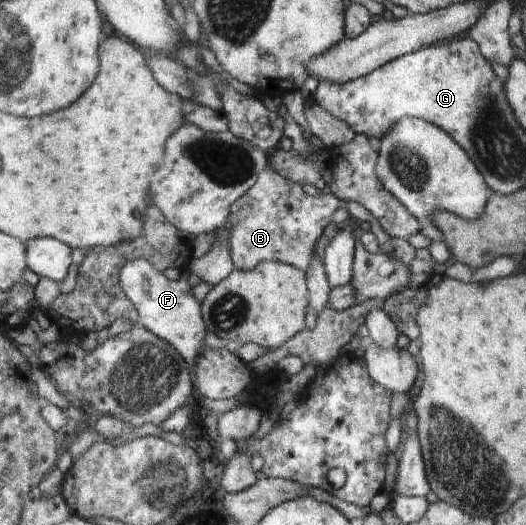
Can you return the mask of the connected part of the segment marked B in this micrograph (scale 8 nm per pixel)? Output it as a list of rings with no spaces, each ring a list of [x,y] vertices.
[[[269,165],[264,167],[258,173],[256,183],[232,203],[223,227],[208,235],[197,235],[189,243],[193,258],[206,255],[216,241],[216,235],[228,227],[230,235],[226,235],[226,241],[232,265],[236,269],[246,271],[254,269],[260,262],[280,262],[306,272],[306,267],[315,255],[316,242],[321,235],[329,232],[330,219],[341,207],[341,199],[329,190],[309,196],[302,187],[284,179]]]

